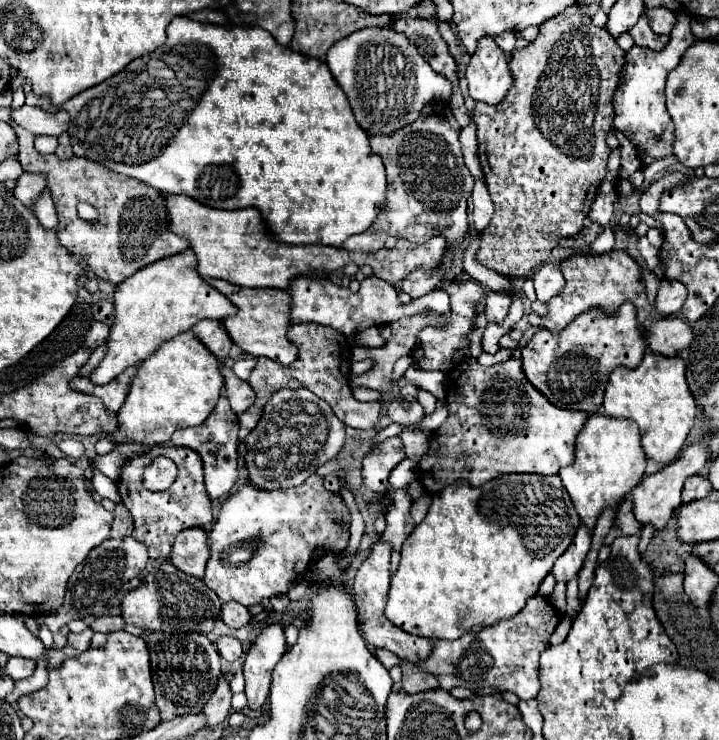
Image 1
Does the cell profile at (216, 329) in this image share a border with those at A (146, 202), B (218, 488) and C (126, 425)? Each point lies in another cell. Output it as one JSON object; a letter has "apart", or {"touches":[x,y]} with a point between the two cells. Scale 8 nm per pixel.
{"A":"apart","B":"apart","C":{"touches":[205,346]}}

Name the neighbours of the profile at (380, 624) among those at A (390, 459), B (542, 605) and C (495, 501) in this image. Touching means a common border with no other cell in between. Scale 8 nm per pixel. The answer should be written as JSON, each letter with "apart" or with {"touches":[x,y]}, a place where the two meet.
{"A":"apart","B":{"touches":[429,654]},"C":{"touches":[393,623]}}

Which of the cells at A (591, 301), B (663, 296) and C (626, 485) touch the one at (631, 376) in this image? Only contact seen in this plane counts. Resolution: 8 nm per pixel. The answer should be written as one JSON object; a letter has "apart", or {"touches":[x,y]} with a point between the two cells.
{"A":"apart","B":"apart","C":{"touches":[634,424]}}

